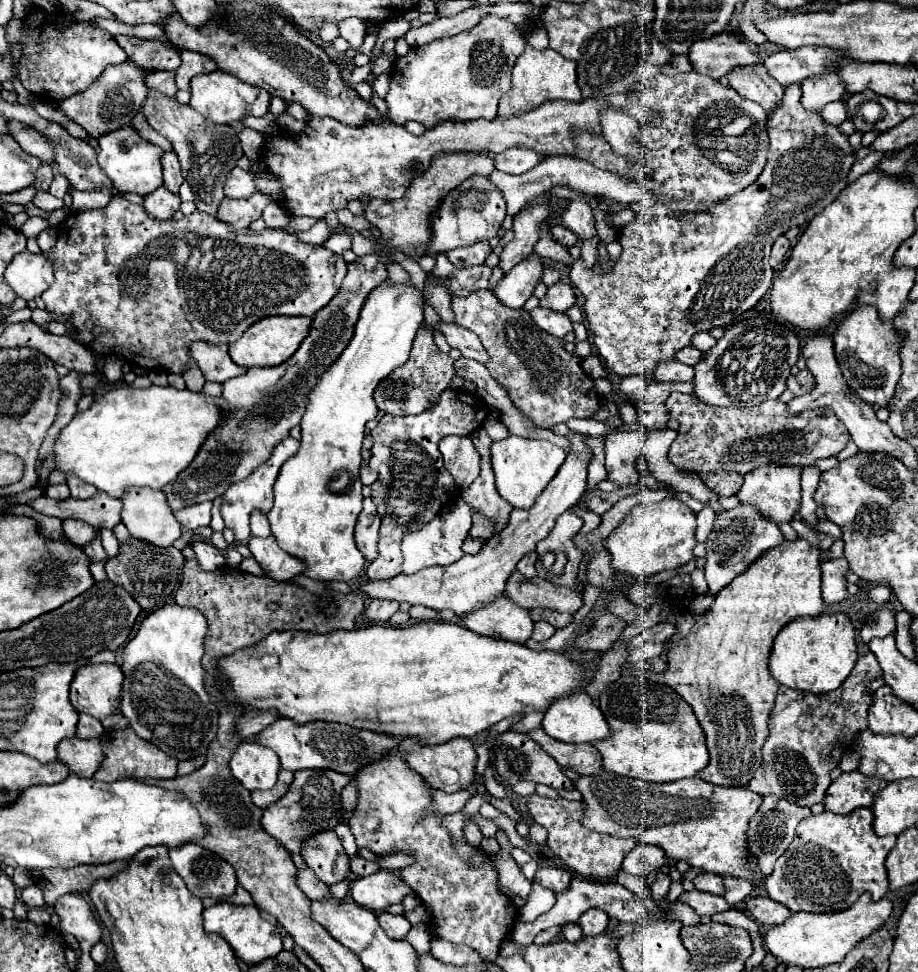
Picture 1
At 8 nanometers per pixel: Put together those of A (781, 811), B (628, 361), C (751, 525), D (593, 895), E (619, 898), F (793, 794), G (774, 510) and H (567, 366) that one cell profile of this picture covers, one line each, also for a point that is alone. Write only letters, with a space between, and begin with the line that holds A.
A
B
C
D E
F
G
H

